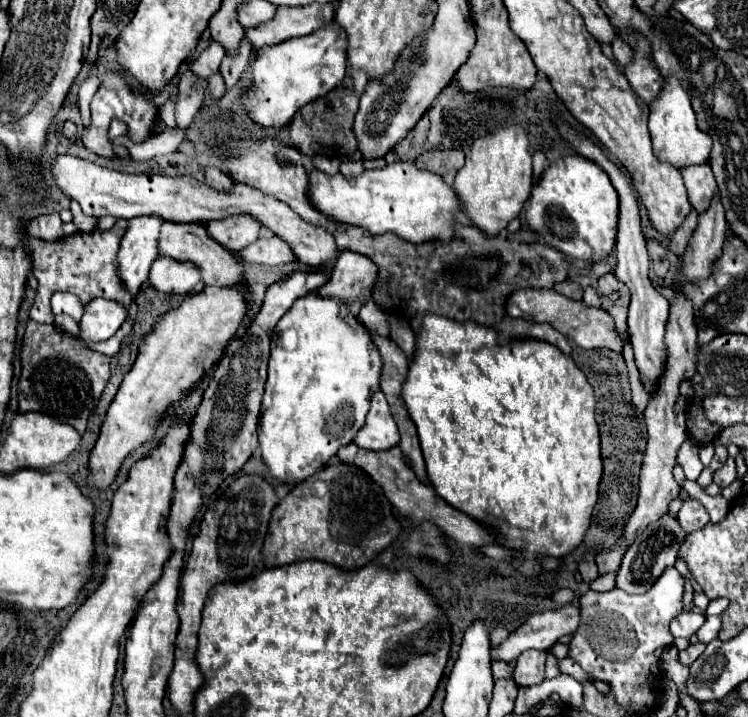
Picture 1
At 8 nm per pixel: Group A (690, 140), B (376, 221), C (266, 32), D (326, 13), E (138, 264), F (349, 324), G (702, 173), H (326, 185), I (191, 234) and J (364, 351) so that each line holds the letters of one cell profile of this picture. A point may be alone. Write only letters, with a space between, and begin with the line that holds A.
A
B H
C D
E
F J
G
I

